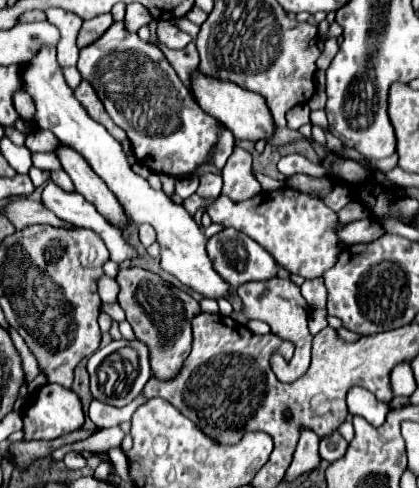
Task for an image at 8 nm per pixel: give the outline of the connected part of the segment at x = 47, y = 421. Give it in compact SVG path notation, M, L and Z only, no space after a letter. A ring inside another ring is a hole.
M45 384L37 388L25 402L23 408L23 440L53 440L83 426L83 408L81 400L73 390L67 390L59 384ZM29 404L29 408L27 408Z

